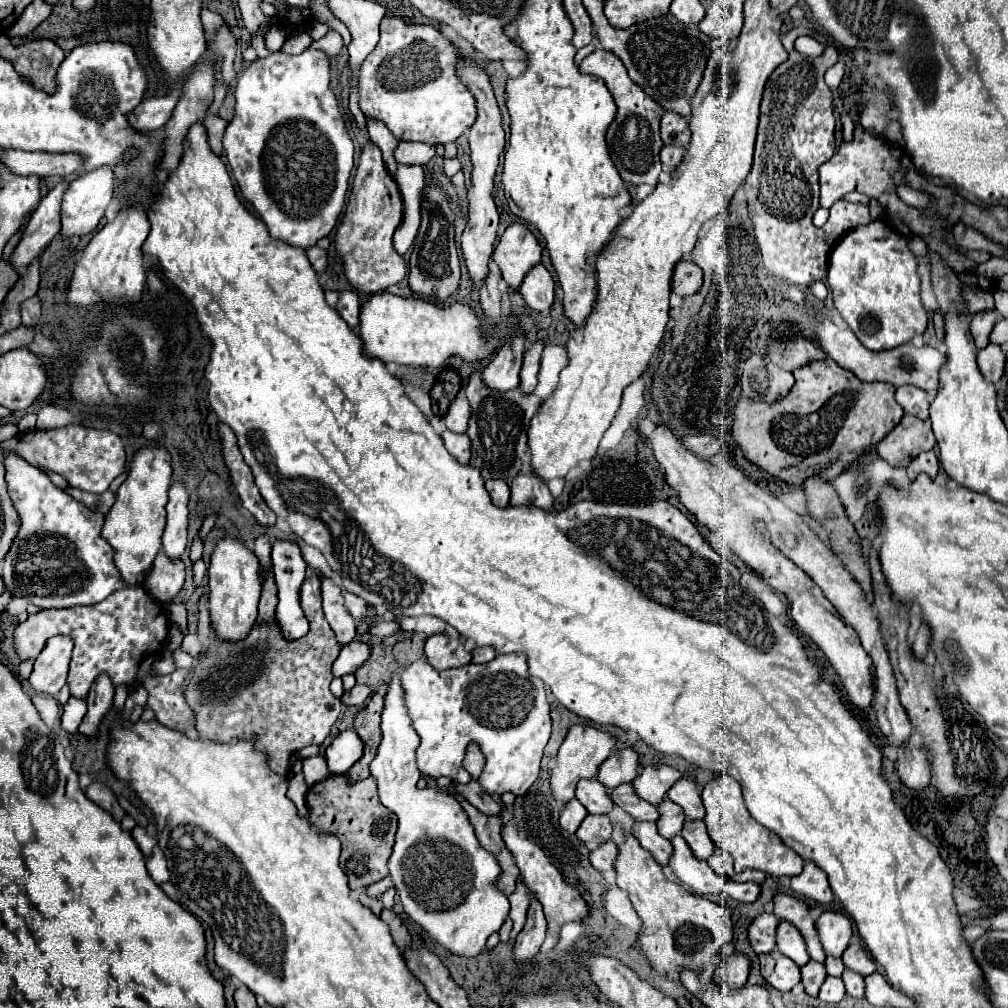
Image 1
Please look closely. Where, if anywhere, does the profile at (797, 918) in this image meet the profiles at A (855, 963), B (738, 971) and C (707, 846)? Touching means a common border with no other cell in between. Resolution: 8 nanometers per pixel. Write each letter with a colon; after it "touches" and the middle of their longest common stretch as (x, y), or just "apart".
A: apart
B: apart
C: apart

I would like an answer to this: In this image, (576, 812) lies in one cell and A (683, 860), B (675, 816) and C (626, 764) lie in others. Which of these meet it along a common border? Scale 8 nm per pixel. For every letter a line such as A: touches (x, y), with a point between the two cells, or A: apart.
A: apart
B: apart
C: apart

